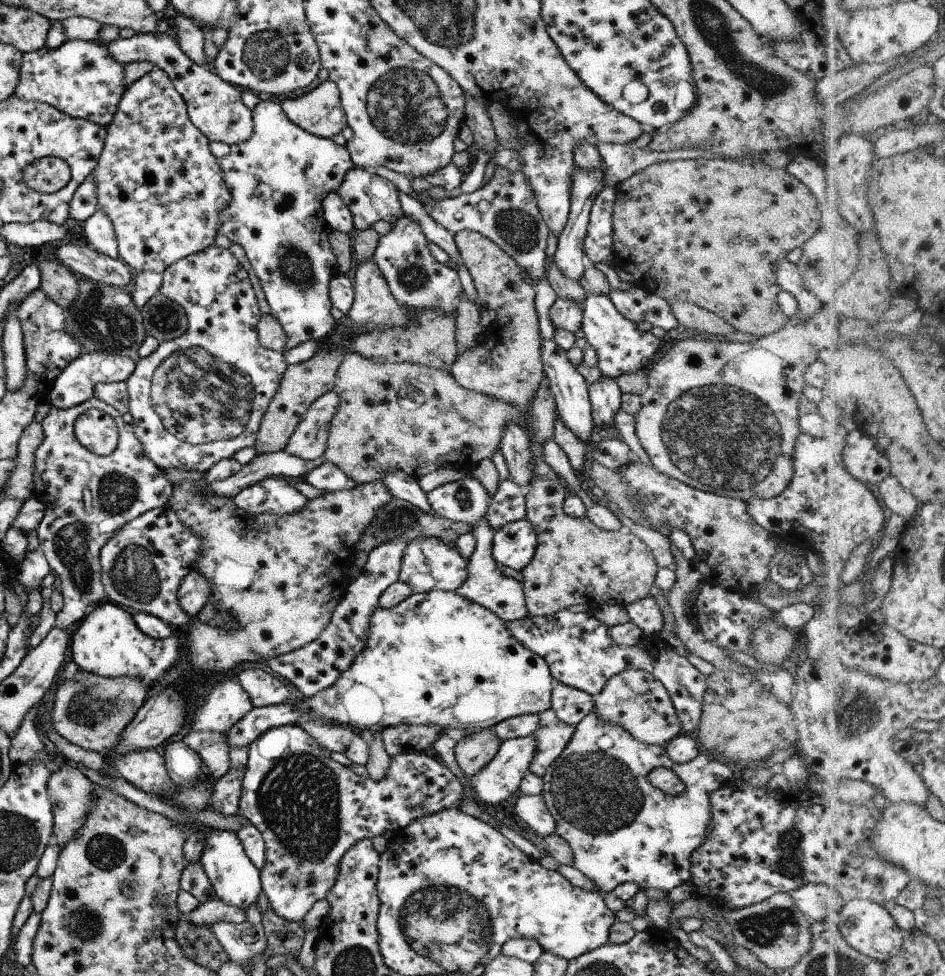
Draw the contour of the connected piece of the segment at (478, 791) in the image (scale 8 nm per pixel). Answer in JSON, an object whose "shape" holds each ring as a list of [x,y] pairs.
{"shape":[[[533,735],[502,740],[495,756],[492,756],[492,759],[479,772],[469,778],[471,792],[476,802],[483,808],[491,810],[501,800],[509,798],[517,790],[521,777],[528,770],[535,747],[536,742]]]}

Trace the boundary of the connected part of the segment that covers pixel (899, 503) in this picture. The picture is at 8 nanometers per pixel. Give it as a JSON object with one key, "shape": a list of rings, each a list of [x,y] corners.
{"shape":[[[893,476],[878,484],[878,492],[886,507],[903,517],[907,523],[911,522],[921,509],[920,500]]]}

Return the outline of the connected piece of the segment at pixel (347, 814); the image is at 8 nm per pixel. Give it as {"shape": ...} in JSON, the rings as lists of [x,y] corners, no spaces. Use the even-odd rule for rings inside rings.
{"shape":[[[281,725],[271,727],[265,732],[262,732],[255,740],[252,740],[247,746],[247,760],[244,766],[244,777],[240,786],[240,797],[238,798],[238,810],[243,813],[251,825],[253,825],[260,833],[265,845],[265,864],[258,870],[260,885],[262,891],[265,892],[265,898],[271,910],[282,919],[291,921],[292,923],[300,924],[305,913],[313,906],[314,902],[323,900],[329,888],[335,882],[338,873],[338,864],[343,853],[351,848],[357,841],[361,839],[371,839],[378,834],[382,835],[385,830],[395,832],[405,828],[412,820],[435,814],[443,809],[458,809],[459,804],[465,798],[464,788],[460,780],[453,776],[453,773],[443,766],[441,761],[432,753],[399,753],[390,758],[390,763],[387,769],[387,774],[379,781],[373,782],[369,777],[363,779],[355,775],[349,767],[343,766],[336,761],[333,761],[329,754],[330,752],[319,746],[309,734],[307,734],[299,725]]]}

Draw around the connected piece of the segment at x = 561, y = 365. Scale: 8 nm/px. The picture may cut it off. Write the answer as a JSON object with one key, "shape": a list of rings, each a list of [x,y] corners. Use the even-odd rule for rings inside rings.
{"shape":[[[552,339],[548,341],[541,340],[540,359],[542,372],[548,378],[548,386],[556,404],[558,419],[575,438],[587,445],[589,443],[589,434],[591,434],[591,428],[593,428],[594,424],[590,415],[590,402],[585,380],[567,360],[566,351],[561,350]]]}

